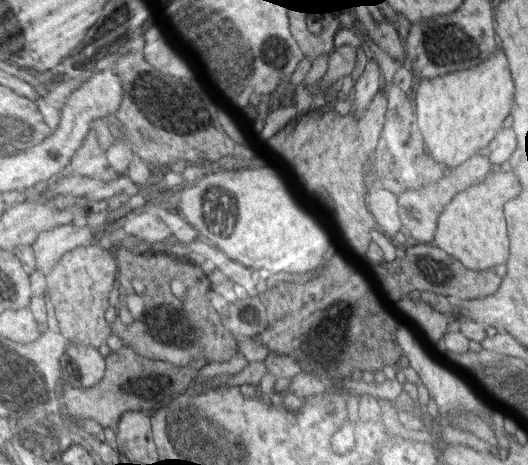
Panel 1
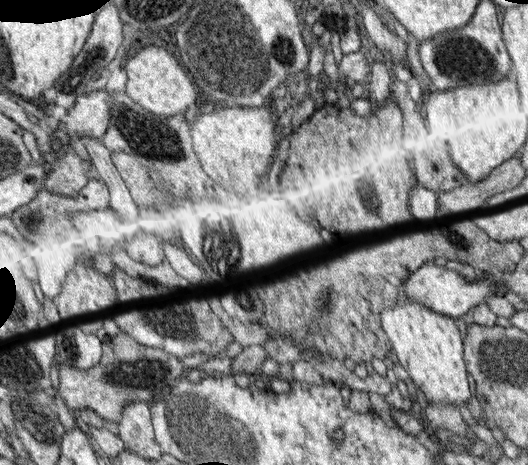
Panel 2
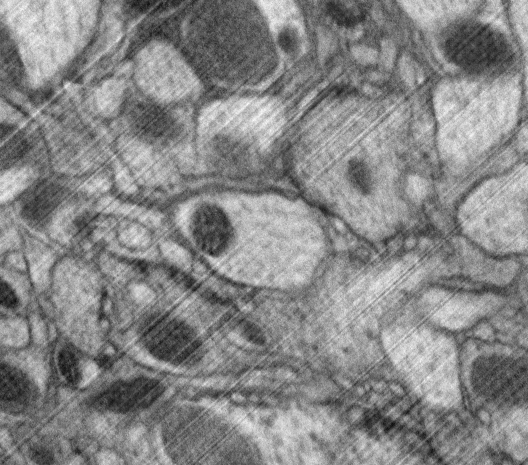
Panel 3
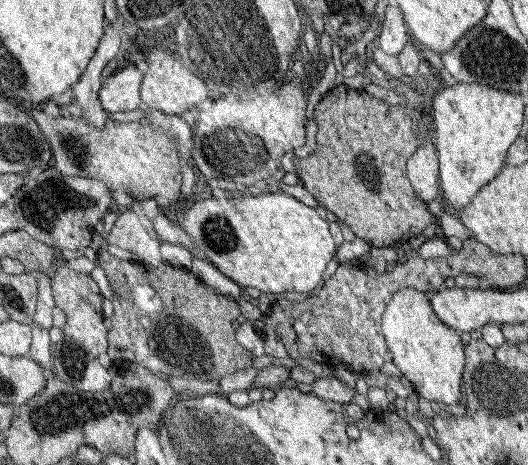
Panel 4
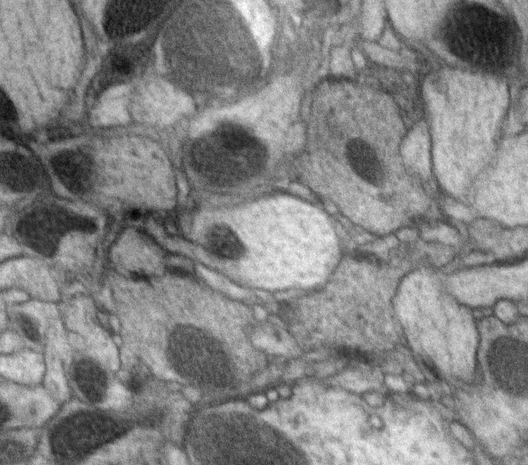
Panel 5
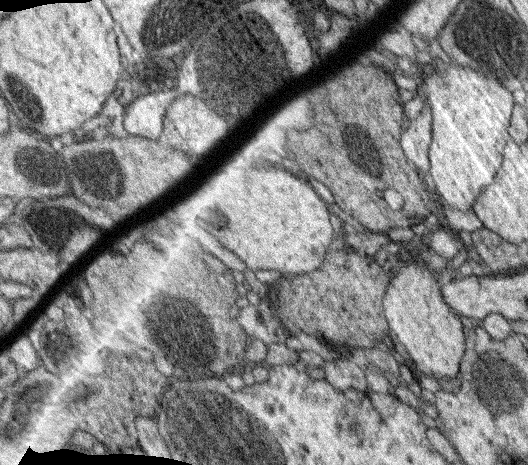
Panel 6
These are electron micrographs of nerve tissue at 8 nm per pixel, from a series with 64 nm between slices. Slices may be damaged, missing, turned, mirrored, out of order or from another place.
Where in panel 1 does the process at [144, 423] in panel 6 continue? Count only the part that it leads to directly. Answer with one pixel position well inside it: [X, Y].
[134, 440]

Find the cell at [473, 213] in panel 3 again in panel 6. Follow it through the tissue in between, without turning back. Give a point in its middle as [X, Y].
[515, 206]

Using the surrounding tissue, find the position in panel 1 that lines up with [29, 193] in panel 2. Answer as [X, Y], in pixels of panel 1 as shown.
[51, 167]

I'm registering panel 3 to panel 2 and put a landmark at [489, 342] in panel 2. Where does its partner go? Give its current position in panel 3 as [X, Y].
[484, 356]

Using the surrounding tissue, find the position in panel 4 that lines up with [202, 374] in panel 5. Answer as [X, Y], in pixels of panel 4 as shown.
[187, 366]

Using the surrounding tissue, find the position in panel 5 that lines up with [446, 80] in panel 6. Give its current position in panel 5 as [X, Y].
[446, 86]

